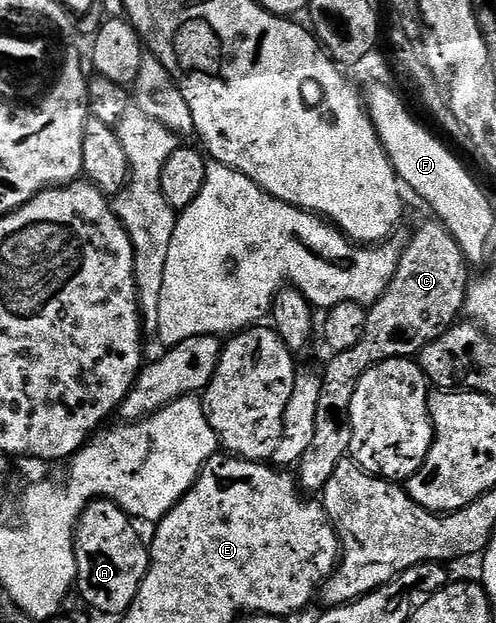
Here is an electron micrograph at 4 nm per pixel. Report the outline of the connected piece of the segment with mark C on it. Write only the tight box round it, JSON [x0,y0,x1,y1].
[295,221,471,492]

